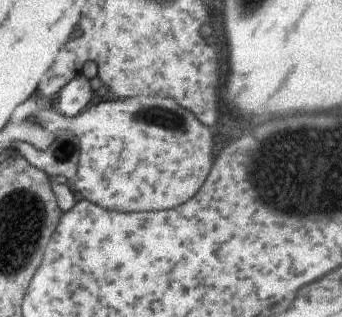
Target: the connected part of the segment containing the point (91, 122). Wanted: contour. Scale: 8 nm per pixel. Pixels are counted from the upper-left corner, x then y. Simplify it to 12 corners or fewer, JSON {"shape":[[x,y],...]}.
{"shape":[[168,97],[75,117],[39,109],[81,151],[74,185],[114,211],[188,201],[213,136]]}

